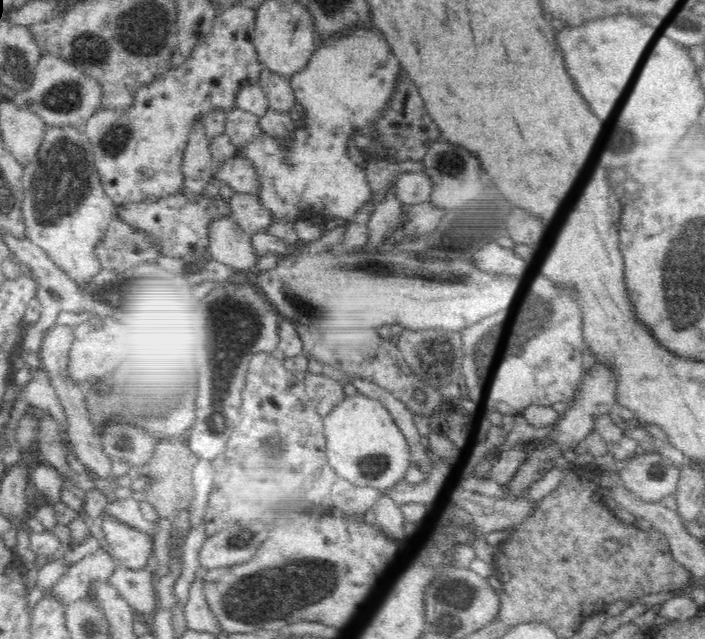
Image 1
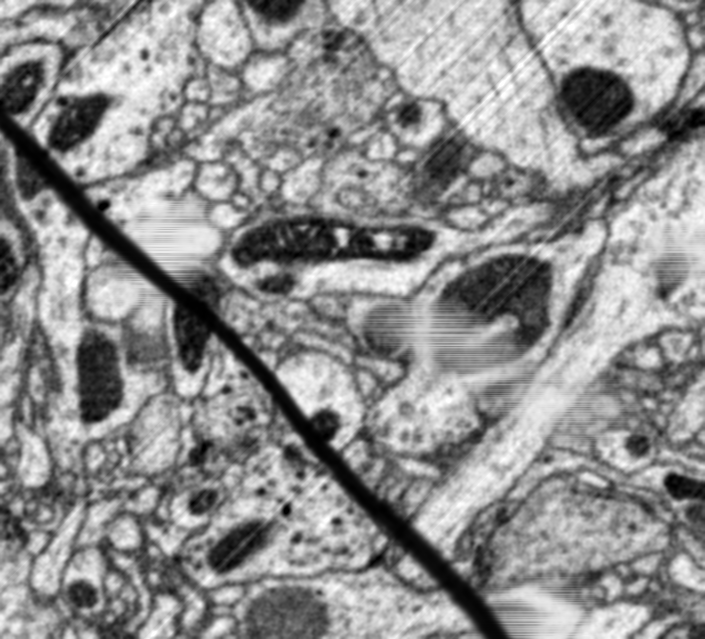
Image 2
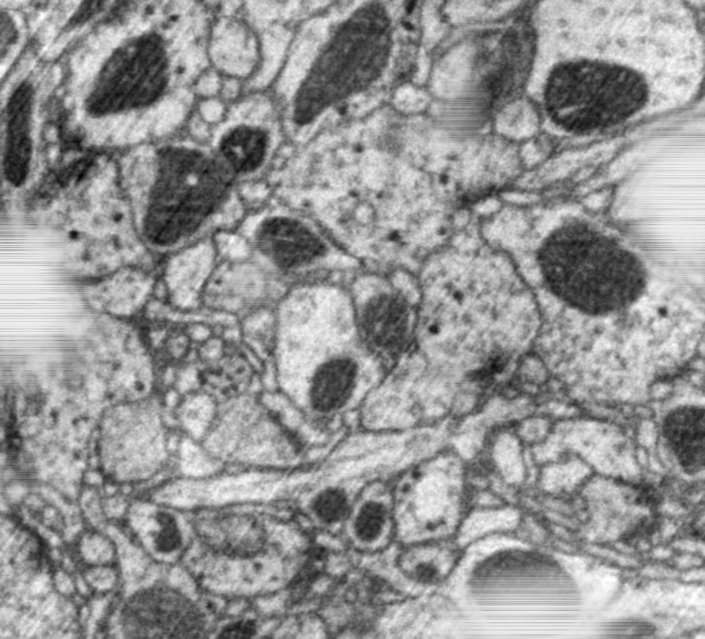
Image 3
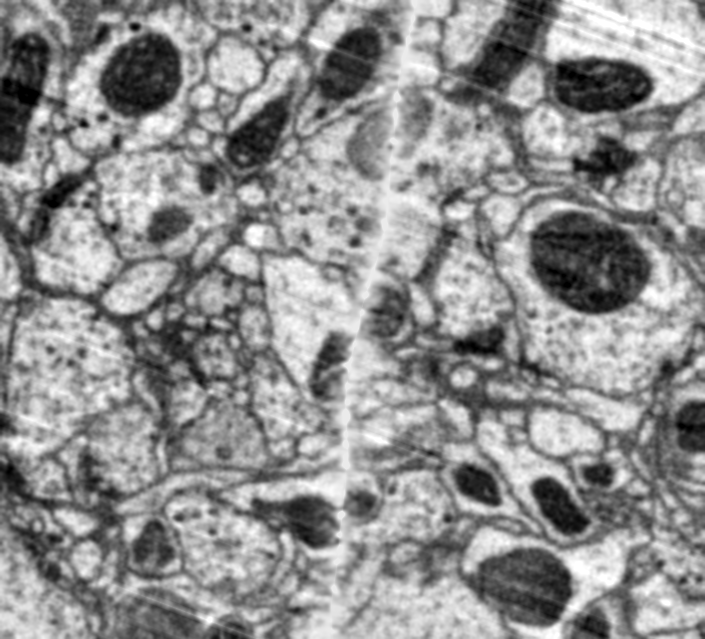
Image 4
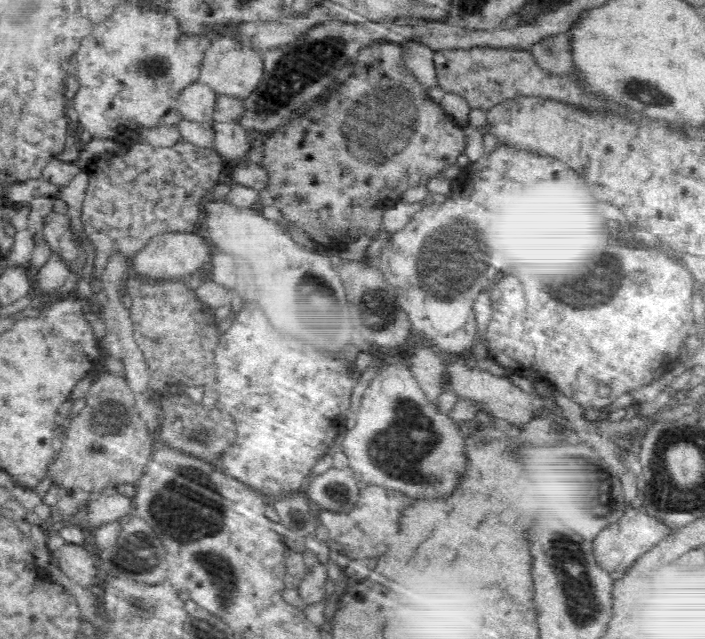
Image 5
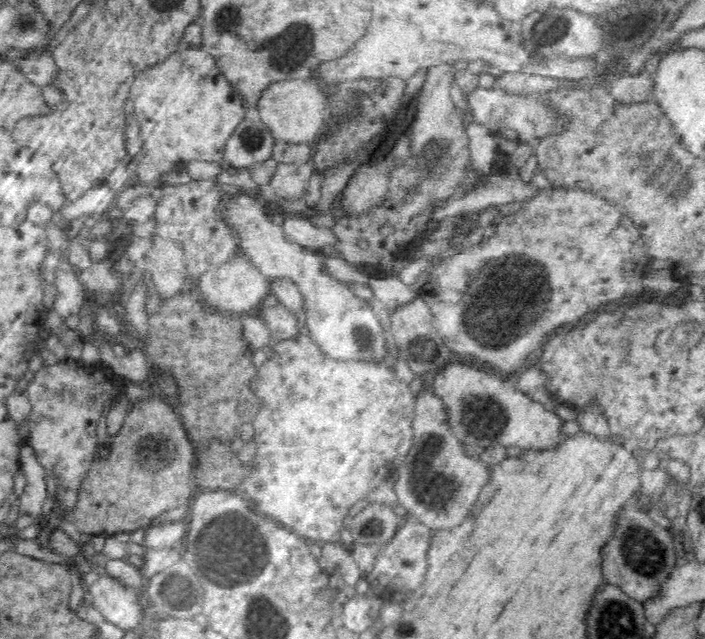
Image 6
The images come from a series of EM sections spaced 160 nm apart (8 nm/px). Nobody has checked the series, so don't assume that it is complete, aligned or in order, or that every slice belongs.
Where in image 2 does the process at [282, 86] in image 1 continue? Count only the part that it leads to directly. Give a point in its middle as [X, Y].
[226, 89]

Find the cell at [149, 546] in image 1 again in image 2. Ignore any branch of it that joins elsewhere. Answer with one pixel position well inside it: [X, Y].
[125, 534]

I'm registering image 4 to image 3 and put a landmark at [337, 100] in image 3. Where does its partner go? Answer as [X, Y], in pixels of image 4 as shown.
[336, 108]

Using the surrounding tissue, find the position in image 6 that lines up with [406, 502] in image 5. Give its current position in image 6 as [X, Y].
[453, 545]

